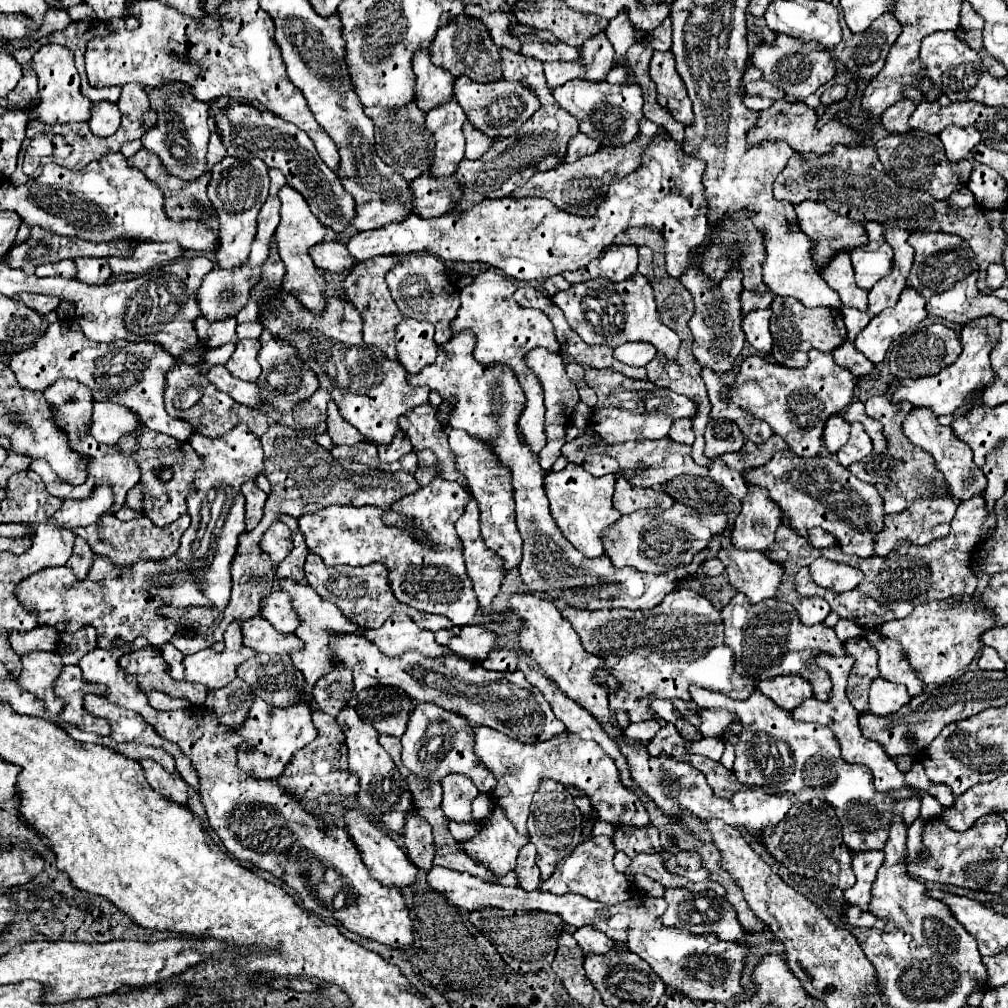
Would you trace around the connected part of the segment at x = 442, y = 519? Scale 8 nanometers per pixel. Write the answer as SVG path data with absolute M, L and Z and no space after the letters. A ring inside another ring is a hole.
M429 449L417 451L417 457L419 457L421 471L435 469L437 475L433 475L431 483L419 485L419 489L415 493L395 501L395 505L391 505L391 509L375 509L375 505L363 505L363 507L331 505L317 513L307 513L307 515L299 517L299 531L305 535L305 543L307 543L309 551L317 553L325 561L325 565L359 567L359 565L369 565L369 563L379 561L379 563L387 565L387 569L389 569L389 581L391 581L391 589L393 589L393 595L397 597L397 601L407 603L407 605L411 605L419 611L425 611L425 613L445 615L453 621L453 625L463 627L475 619L477 609L479 609L471 579L467 579L467 571L465 571L465 563L463 563L463 545L459 543L459 537L455 533L455 521L463 513L471 495L457 481L447 481L441 477L441 473L437 471L437 457ZM389 511L395 511L401 517L411 517L413 519L411 525L415 525L417 529L423 529L423 535L427 541L417 539L413 529L383 525L383 513L389 513Z

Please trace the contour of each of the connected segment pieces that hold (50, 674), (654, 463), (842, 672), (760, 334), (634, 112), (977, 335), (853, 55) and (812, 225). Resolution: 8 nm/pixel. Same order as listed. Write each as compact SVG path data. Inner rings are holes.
M33 651L23 657L23 671L17 677L17 685L33 693L39 701L43 701L43 709L47 715L59 715L63 709L63 701L53 695L53 683L61 671L63 663L59 653L55 651Z
M583 433L571 441L567 441L561 449L561 453L567 457L569 463L575 463L575 465L581 465L581 449L585 449L587 453L605 453L609 457L613 457L623 475L627 477L629 483L637 485L637 487L653 487L653 485L659 485L659 483L665 483L667 479L675 477L675 475L707 475L707 467L703 465L695 465L693 463L693 457L689 453L689 447L687 445L681 445L681 443L675 443L669 437L663 437L663 439L657 439L657 441L649 441L649 439L643 439L643 441L627 441L627 443L619 443L619 445L605 445L601 441L601 437L597 433L593 433L593 437L597 439L595 445L591 445L587 441L587 437L583 437Z
M817 653L813 659L811 659L813 665L817 665L819 669L825 669L831 677L831 697L829 701L819 701L817 697L809 697L807 701L803 701L797 709L793 709L793 717L795 721L805 721L805 723L819 723L819 725L827 725L837 741L839 741L839 747L841 747L841 757L849 763L859 763L859 765L865 765L873 771L873 779L875 779L875 789L879 793L885 793L889 797L895 797L895 799L907 799L907 797L915 797L919 795L921 799L921 817L925 821L929 821L931 817L939 817L943 813L943 807L939 805L939 801L935 801L935 797L931 797L929 793L919 793L919 789L913 789L913 787L907 787L905 785L905 773L899 771L899 767L895 765L895 761L885 755L883 747L877 743L877 741L871 741L871 739L865 739L861 735L861 729L859 729L859 713L855 711L855 707L847 701L847 693L845 693L845 687L847 687L847 677L849 677L849 671L851 671L851 665L855 663L855 659L851 655L845 655L845 657L831 657L829 653Z
M771 309L751 311L743 317L743 325L741 325L745 339L761 353L769 353L773 347L773 339L769 333L769 317L771 317Z
M573 79L565 85L553 89L555 101L571 113L579 121L579 131L595 137L601 147L619 147L629 145L639 135L639 121L645 119L643 115L643 95L639 85L625 83L625 85L611 85L611 83L591 83L585 79Z
M977 317L975 321L969 321L967 325L961 327L963 353L959 355L959 359L933 377L923 377L915 381L901 379L901 385L895 391L893 401L909 401L915 407L927 407L937 415L951 415L959 407L965 407L967 411L971 411L973 407L983 405L979 397L983 397L983 389L991 385L989 355L991 355L991 349L995 347L995 341L997 341L997 317Z
M887 13L887 17L879 17L865 33L843 35L843 41L831 51L831 55L835 61L843 63L855 79L873 79L881 71L899 33L901 25L895 15Z
M803 201L803 203L795 205L795 211L797 211L797 221L799 221L801 231L805 231L811 241L815 241L815 249L811 253L811 261L813 261L817 271L823 269L823 265L827 265L831 261L831 257L835 257L835 253L851 251L857 245L867 243L867 235L865 235L865 229L863 229L861 223L855 223L849 217L837 215L831 209L827 209L825 205L819 205L817 201Z

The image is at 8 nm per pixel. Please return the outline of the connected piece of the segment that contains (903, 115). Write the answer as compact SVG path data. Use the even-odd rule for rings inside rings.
M897 101L881 115L881 125L889 133L907 133L909 131L907 119L913 113L913 109L915 105L911 101Z

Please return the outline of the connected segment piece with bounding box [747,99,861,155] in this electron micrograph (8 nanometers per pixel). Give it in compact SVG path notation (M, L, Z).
M779 99L771 105L771 109L763 109L759 111L759 121L747 131L747 143L751 145L759 145L763 141L787 141L793 151L797 153L829 153L835 145L853 145L857 141L861 141L861 137L855 135L853 129L841 125L839 121L831 119L827 121L821 129L817 129L819 123L819 115L813 107L805 105L805 103L787 103L785 99Z

